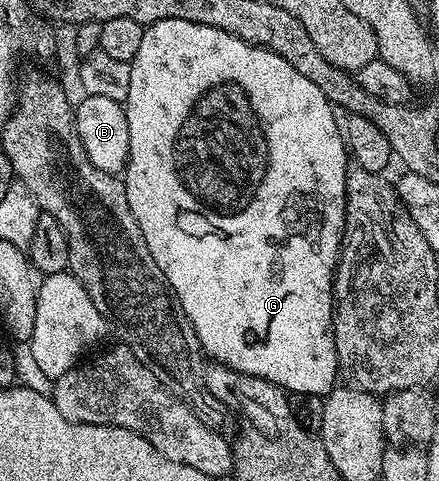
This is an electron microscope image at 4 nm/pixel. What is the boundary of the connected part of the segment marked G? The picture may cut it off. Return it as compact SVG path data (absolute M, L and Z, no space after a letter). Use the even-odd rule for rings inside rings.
M161 19L146 26L141 48L129 64L129 95L125 102L129 119L129 159L121 180L129 199L129 211L133 211L133 219L137 219L141 235L145 235L145 243L157 267L167 274L189 323L193 323L200 350L212 362L227 365L239 373L272 381L284 391L314 393L320 388L318 385L334 386L337 381L335 376L340 376L341 366L335 346L333 286L347 210L345 179L349 150L341 132L341 121L335 118L336 110L331 100L321 91L321 87L305 79L297 67L289 67L281 55L261 45L250 45L248 41L217 27L189 23L189 19Z

